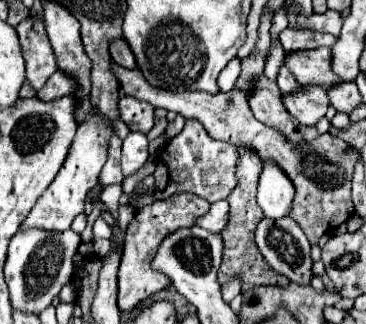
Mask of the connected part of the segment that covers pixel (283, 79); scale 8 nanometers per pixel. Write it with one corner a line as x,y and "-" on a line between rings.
281,68
281,70
279,70
277,86
281,88
281,92
283,92
285,96
287,96
287,94
291,94
291,92
297,92
297,90
301,88
301,84
293,80
293,76
291,76
291,72
289,72
287,68

